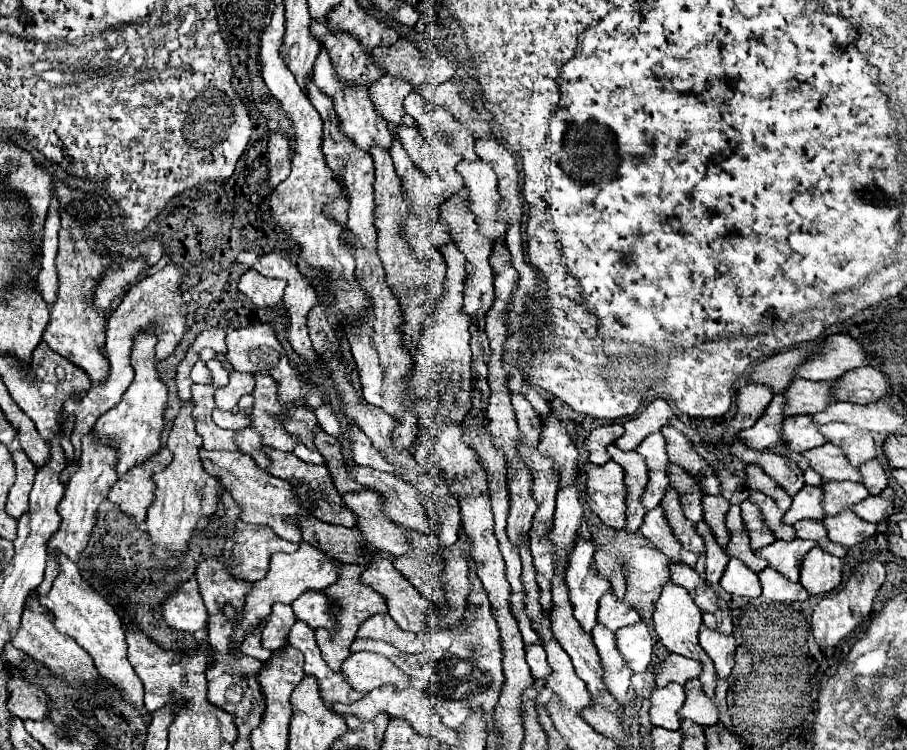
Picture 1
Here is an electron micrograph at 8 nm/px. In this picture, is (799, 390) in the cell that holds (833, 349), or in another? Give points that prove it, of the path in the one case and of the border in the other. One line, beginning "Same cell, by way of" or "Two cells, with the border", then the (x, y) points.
Two cells, with the border (797, 377), (805, 378), (806, 380), (828, 381), (834, 383)

